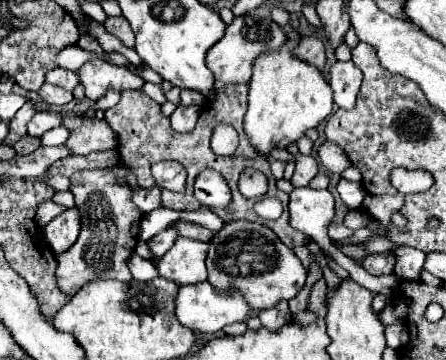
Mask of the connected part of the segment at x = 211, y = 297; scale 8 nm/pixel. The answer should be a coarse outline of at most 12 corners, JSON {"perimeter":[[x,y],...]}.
{"perimeter":[[210,282],[180,288],[176,316],[214,334],[254,312],[238,290]]}

